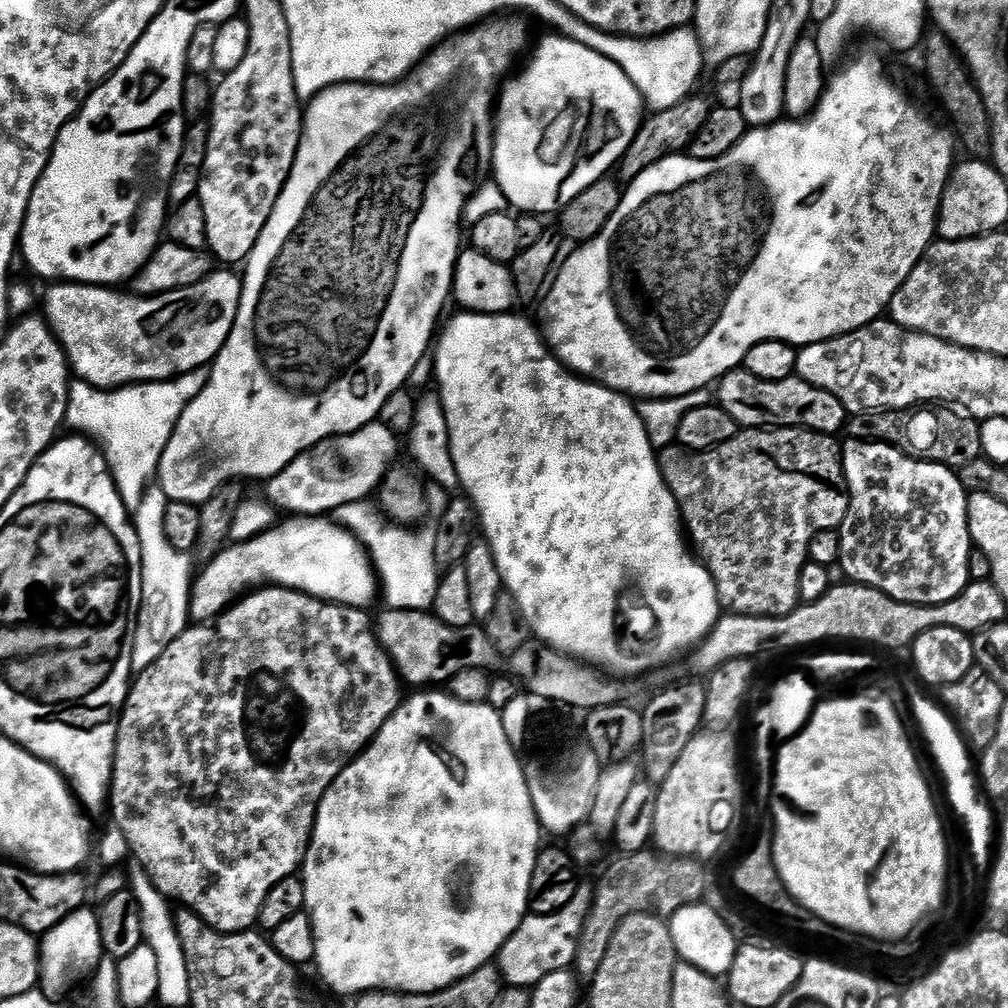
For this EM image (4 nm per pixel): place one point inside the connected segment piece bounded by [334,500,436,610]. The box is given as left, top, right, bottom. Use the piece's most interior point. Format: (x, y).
(386, 543)

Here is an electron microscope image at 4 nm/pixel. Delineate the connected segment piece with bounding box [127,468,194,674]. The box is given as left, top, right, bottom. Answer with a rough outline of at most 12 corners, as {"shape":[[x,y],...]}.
{"shape":[[132,468],[142,546],[132,670],[154,666],[190,624],[192,556],[166,538],[170,503]]}

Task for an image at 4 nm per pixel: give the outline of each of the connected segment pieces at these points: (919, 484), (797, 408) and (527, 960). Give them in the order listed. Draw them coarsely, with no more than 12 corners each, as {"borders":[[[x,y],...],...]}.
{"borders":[[[843,445],[845,577],[903,604],[970,583],[946,464]],[[746,370],[718,382],[718,404],[744,428],[840,434],[850,413],[799,378]],[[593,889],[525,916],[500,947],[505,985],[531,989],[571,969]]]}

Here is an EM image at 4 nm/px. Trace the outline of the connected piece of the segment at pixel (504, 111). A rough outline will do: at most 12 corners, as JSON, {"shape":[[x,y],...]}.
{"shape":[[548,35],[494,104],[494,184],[559,213],[646,116],[615,62]]}

